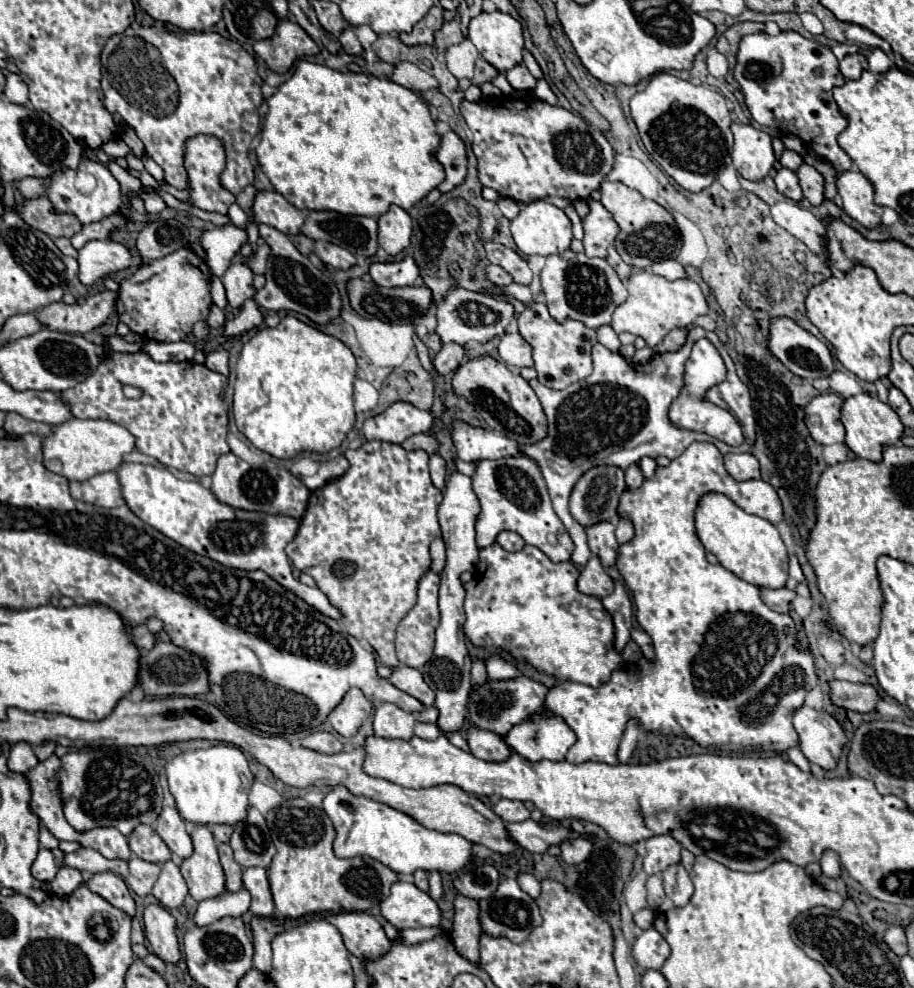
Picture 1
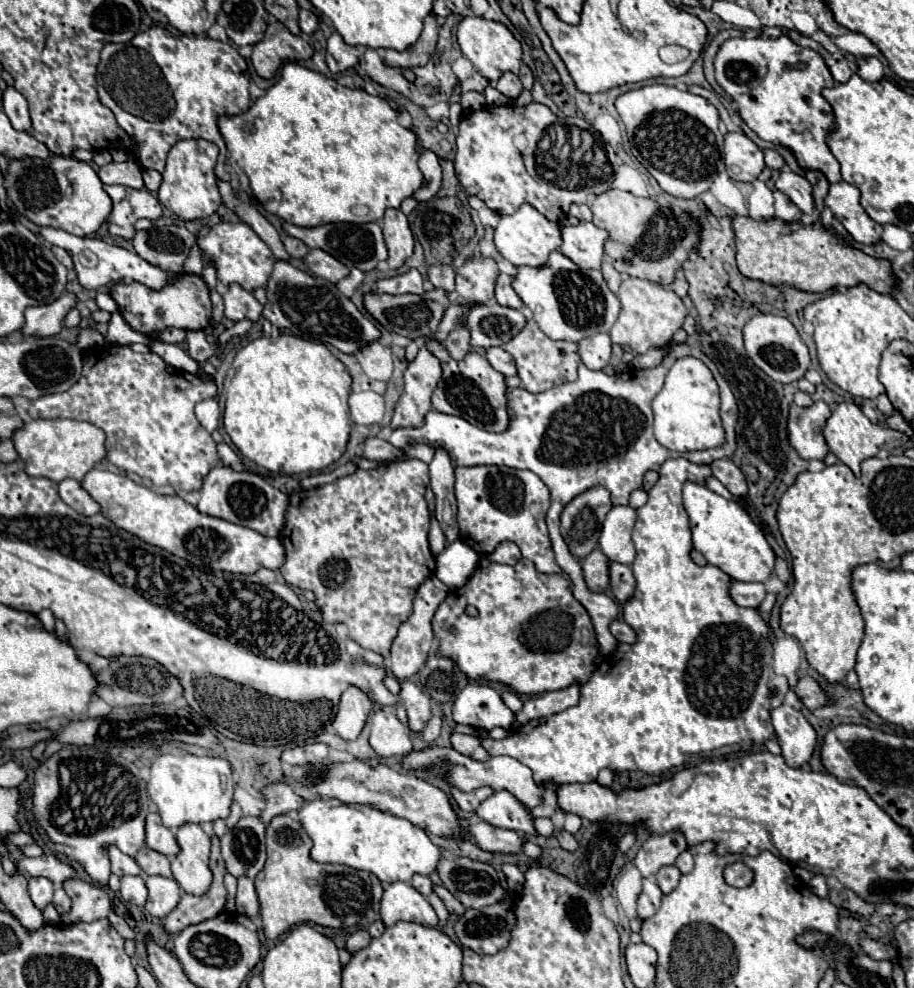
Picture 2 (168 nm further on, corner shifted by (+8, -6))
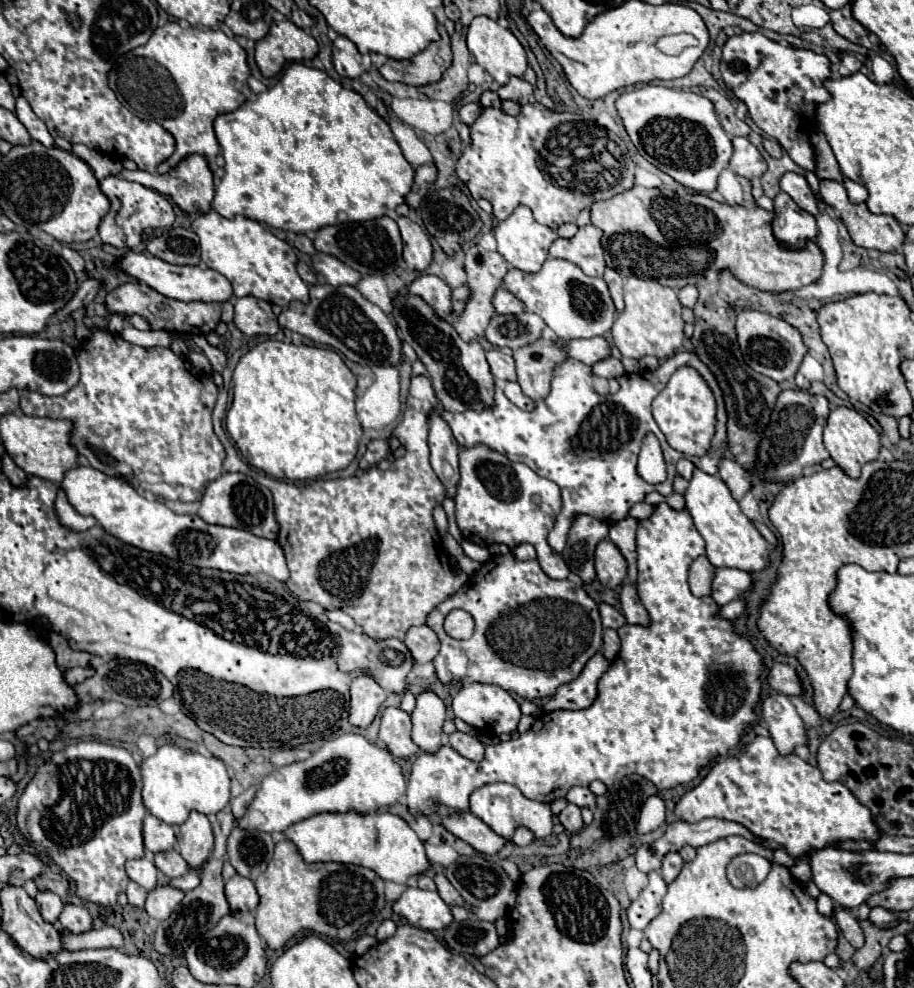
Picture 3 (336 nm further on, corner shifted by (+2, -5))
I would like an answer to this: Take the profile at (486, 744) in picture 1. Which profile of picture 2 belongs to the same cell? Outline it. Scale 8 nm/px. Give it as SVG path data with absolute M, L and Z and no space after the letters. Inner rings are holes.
M453 733L451 735L451 747L455 751L459 751L461 755L467 755L475 761L487 761L489 755L487 751L481 747L481 739L475 735L463 735L463 733Z

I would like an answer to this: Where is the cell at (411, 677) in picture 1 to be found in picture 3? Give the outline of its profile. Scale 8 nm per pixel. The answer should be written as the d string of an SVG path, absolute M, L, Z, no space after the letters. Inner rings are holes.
M423 690L417 696L417 706L411 712L413 742L423 752L435 752L441 746L441 726L445 722L445 704L433 690Z

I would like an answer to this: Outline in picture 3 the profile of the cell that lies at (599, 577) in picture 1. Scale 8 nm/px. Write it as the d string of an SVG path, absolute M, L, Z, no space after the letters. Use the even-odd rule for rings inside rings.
M601 540L595 550L597 580L605 588L617 588L627 576L627 562L611 540Z

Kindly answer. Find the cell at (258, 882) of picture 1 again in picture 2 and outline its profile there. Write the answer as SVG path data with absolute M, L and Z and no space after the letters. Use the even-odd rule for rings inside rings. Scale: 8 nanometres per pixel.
M245 875L237 879L235 907L237 907L237 913L247 915L251 919L255 919L259 915L259 901L257 901L257 893L255 893L253 881L249 877L245 877Z

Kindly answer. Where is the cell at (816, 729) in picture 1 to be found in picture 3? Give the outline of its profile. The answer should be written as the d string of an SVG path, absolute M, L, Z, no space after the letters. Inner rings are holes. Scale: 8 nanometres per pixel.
M771 694L767 700L763 700L763 710L761 710L761 720L767 724L771 738L777 746L777 750L781 754L793 754L797 746L807 746L807 730L805 724L801 720L801 716L797 714L795 706L791 704L791 700L783 694Z

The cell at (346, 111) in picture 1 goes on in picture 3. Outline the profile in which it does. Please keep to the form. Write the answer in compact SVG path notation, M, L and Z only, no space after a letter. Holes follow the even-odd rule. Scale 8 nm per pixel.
M289 64L285 68L283 78L269 90L257 94L257 98L245 102L243 106L239 106L233 112L221 114L215 118L215 134L217 140L221 144L221 152L225 158L225 176L221 178L221 184L215 190L215 198L213 198L213 210L219 212L225 218L233 218L237 214L265 222L273 228L285 230L285 232L311 232L311 230L319 230L323 226L329 224L343 224L343 222L363 222L363 220L371 220L371 218L379 218L383 216L389 208L397 208L399 204L405 202L405 196L411 192L413 180L415 180L415 168L409 164L409 160L403 156L389 124L363 100L361 94L357 94L355 90L343 88L339 82L335 82L327 72L317 70L317 68L309 68L303 64Z

